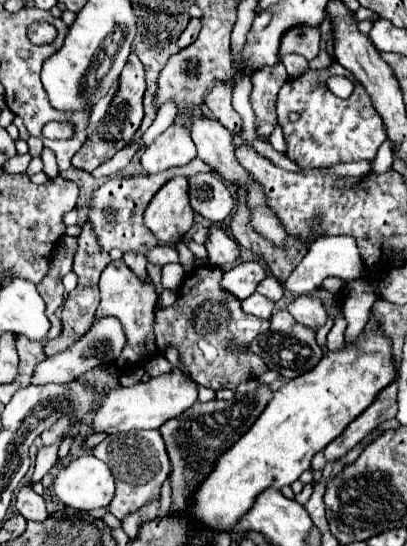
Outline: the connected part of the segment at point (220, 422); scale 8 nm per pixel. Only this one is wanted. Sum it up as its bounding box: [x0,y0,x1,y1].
[161,386,271,510]

